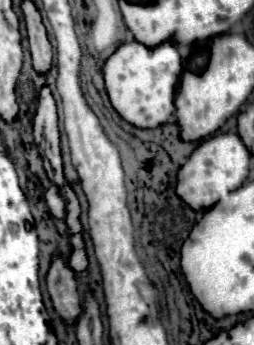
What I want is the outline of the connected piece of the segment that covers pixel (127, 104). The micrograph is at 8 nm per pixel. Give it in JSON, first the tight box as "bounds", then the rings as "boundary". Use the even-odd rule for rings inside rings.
{"bounds":[104,42,182,128],"boundary":[[[140,42],[122,44],[104,64],[106,92],[114,110],[136,128],[158,128],[174,114],[174,92],[182,70],[182,58],[172,42],[146,48]]]}

